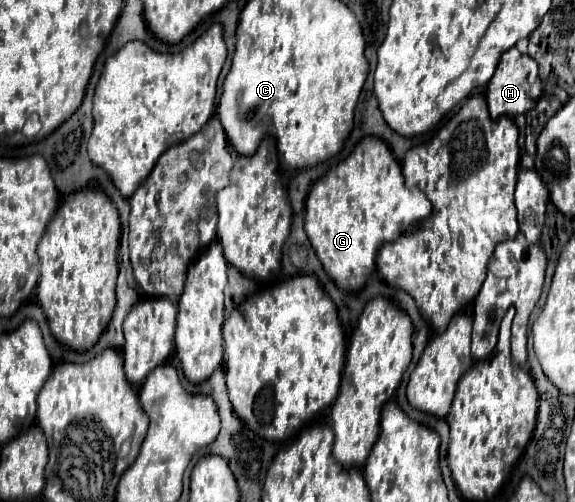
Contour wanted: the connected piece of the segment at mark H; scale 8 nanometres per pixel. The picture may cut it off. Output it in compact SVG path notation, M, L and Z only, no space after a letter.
M518 48L506 50L498 60L496 72L494 72L492 80L488 82L488 90L486 90L486 102L488 102L488 110L490 110L492 118L516 116L516 114L528 112L532 106L536 106L536 102L544 94L544 88L540 82L542 80L538 76L538 66L528 54L518 52Z

